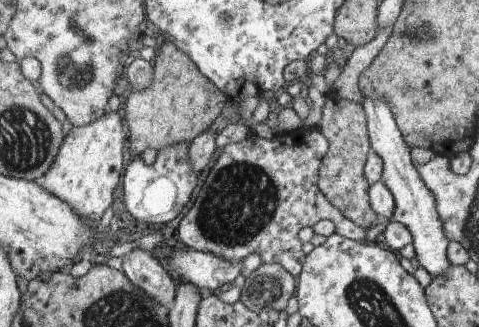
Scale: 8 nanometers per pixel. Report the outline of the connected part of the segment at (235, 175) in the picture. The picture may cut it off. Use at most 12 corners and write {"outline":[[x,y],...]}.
{"outline":[[320,128],[224,146],[177,232],[296,279],[302,228],[365,228],[319,187]]}

